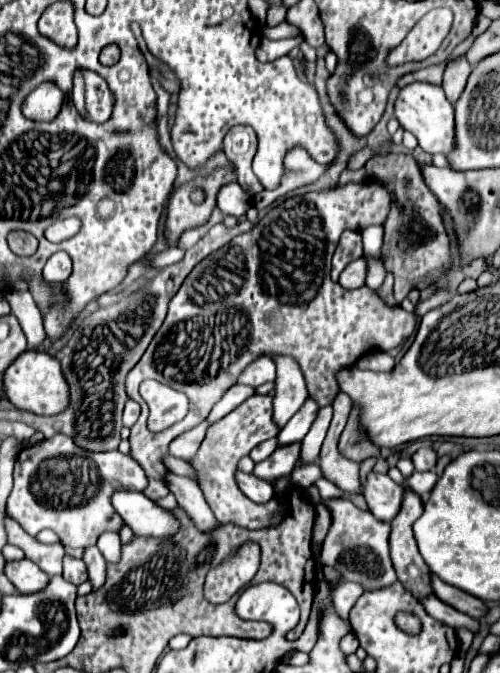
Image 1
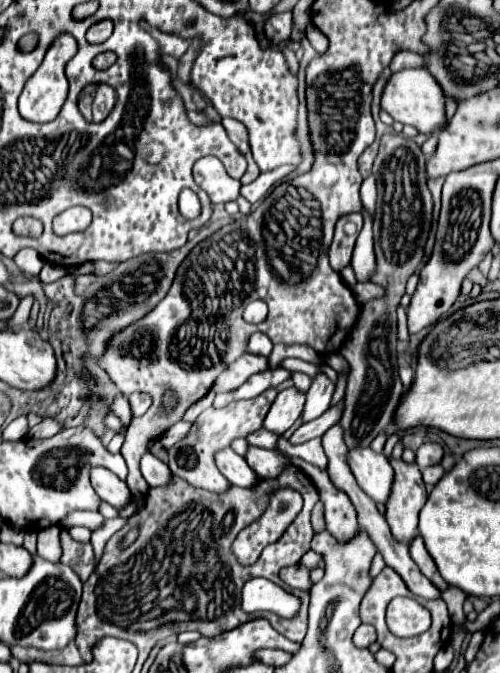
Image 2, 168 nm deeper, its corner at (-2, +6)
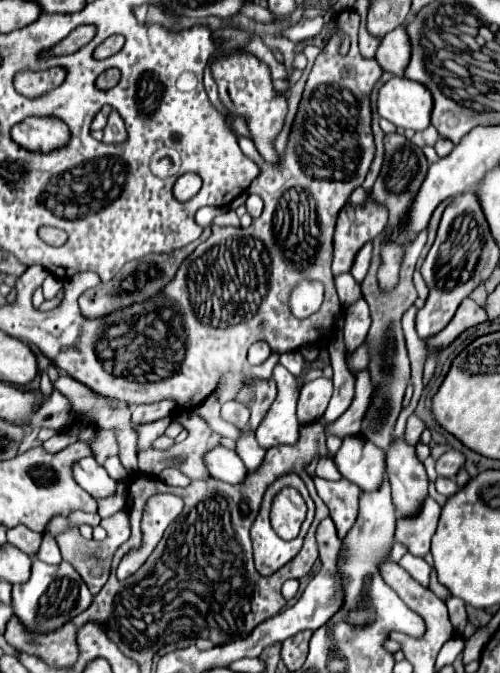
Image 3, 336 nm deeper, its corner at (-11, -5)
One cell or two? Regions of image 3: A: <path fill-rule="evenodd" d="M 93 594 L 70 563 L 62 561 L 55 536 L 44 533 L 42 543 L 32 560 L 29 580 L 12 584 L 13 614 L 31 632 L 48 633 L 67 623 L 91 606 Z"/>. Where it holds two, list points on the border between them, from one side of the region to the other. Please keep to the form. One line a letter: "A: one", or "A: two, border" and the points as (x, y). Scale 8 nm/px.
A: two, border (36, 558), (52, 564), (58, 563), (61, 559)

